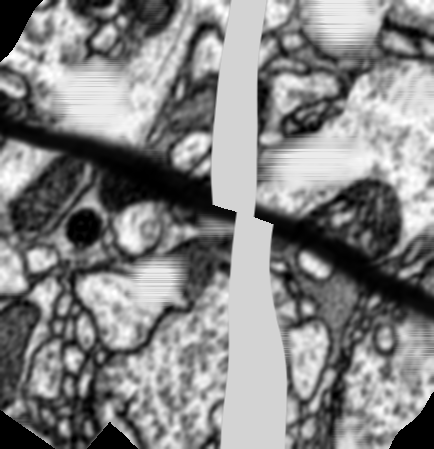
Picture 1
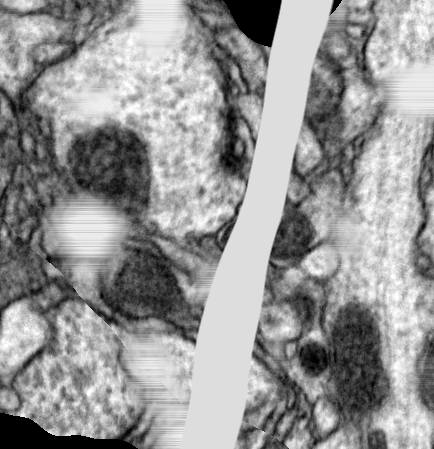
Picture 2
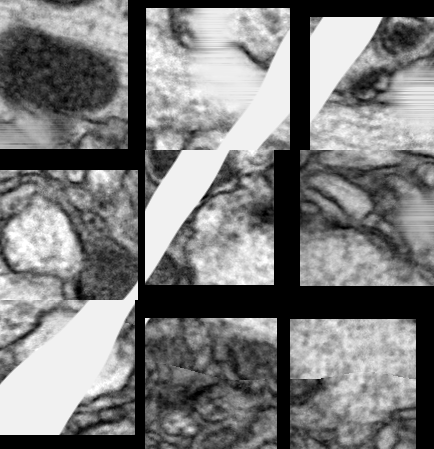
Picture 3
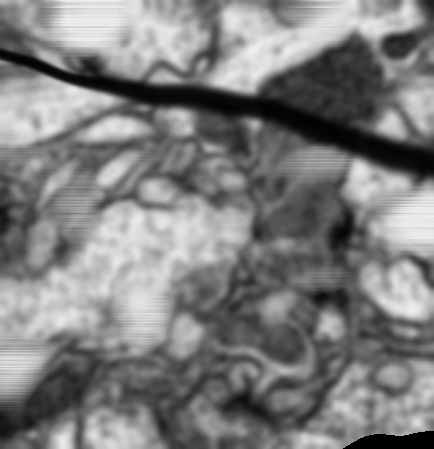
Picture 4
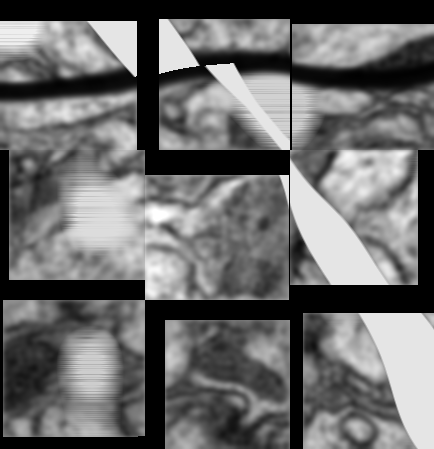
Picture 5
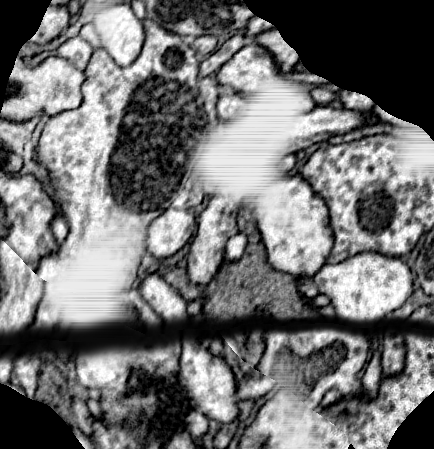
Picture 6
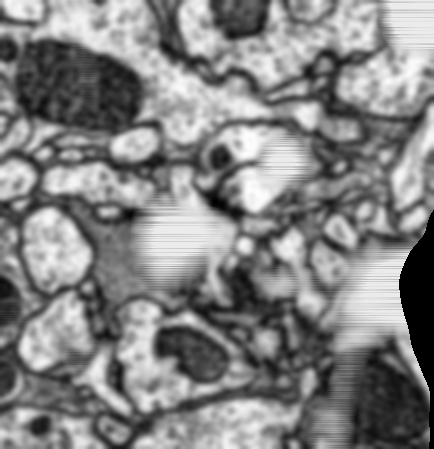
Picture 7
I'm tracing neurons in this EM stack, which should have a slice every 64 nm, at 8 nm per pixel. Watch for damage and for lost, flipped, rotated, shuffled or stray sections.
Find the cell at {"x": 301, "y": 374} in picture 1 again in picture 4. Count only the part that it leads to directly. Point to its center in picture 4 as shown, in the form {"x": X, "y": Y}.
{"x": 400, "y": 289}

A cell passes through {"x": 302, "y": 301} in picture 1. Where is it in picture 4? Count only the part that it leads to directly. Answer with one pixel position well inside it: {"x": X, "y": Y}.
{"x": 352, "y": 256}

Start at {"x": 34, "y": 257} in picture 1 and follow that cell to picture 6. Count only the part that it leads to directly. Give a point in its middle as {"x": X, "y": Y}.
{"x": 233, "y": 106}

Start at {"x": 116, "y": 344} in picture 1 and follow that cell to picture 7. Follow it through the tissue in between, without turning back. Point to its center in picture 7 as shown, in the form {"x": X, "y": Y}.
{"x": 57, "y": 255}

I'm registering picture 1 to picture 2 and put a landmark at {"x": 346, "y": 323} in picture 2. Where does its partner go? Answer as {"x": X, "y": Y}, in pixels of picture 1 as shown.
{"x": 77, "y": 172}

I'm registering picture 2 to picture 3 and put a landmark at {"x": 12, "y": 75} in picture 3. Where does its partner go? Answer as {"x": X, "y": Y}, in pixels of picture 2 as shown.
{"x": 350, "y": 407}

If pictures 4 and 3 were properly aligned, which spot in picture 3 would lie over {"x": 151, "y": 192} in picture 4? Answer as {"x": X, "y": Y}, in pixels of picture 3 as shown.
{"x": 319, "y": 226}

